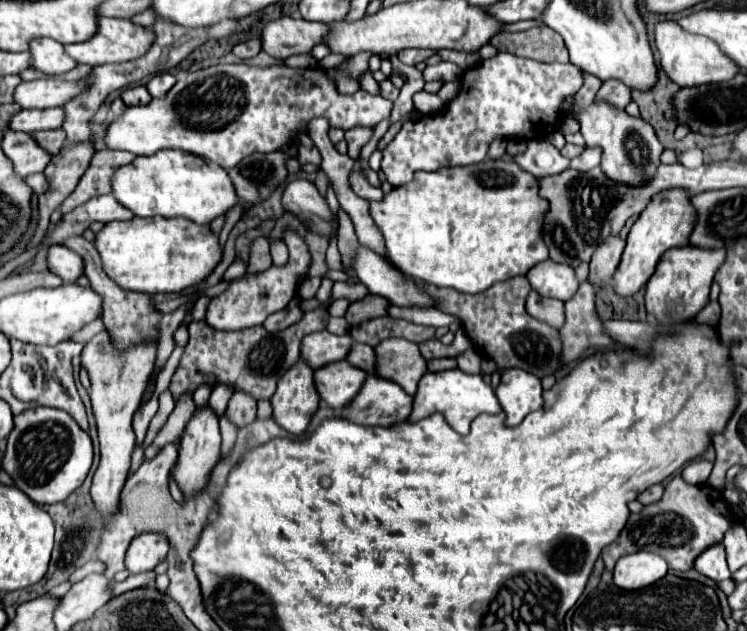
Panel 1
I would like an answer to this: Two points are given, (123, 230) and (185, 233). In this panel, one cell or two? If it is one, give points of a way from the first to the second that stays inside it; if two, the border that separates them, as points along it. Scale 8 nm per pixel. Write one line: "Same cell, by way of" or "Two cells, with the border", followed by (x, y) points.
Same cell, by way of (172, 235)

